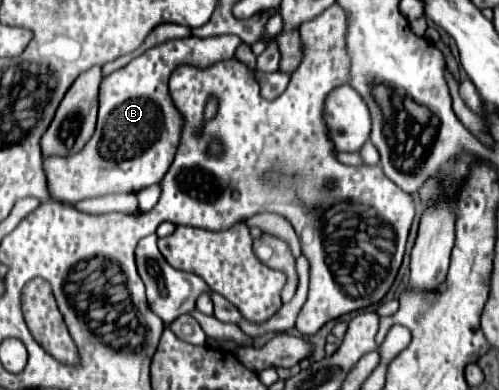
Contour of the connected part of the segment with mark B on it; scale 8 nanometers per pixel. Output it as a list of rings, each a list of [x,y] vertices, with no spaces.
[[[213,36],[169,40],[131,60],[125,68],[103,78],[99,88],[99,120],[97,130],[87,146],[73,156],[45,158],[43,170],[47,176],[49,194],[59,202],[79,202],[85,198],[139,192],[159,184],[171,166],[181,138],[183,118],[169,96],[169,76],[179,66],[207,68],[233,58],[239,36]]]

